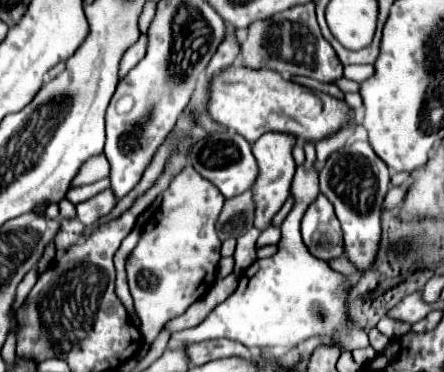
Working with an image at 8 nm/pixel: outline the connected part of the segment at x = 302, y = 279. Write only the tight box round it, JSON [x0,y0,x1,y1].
[167,141,369,351]

